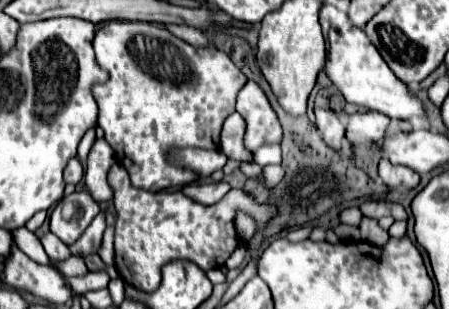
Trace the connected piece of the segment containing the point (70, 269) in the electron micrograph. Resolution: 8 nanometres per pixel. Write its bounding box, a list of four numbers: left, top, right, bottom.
[51,257,87,277]

